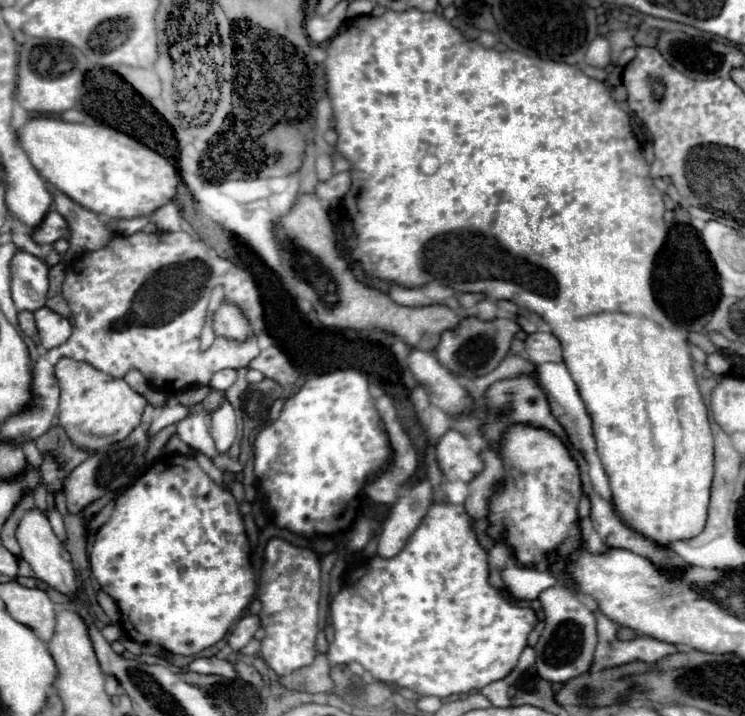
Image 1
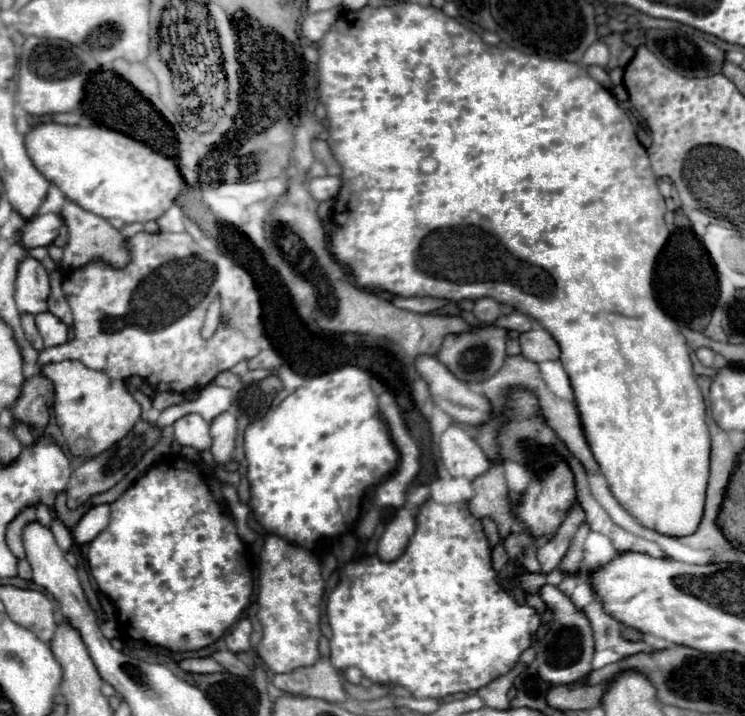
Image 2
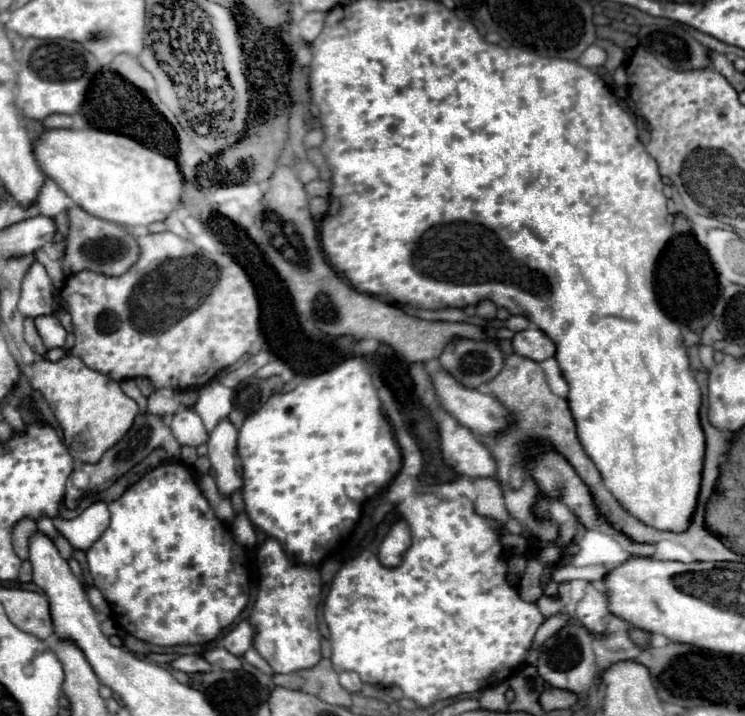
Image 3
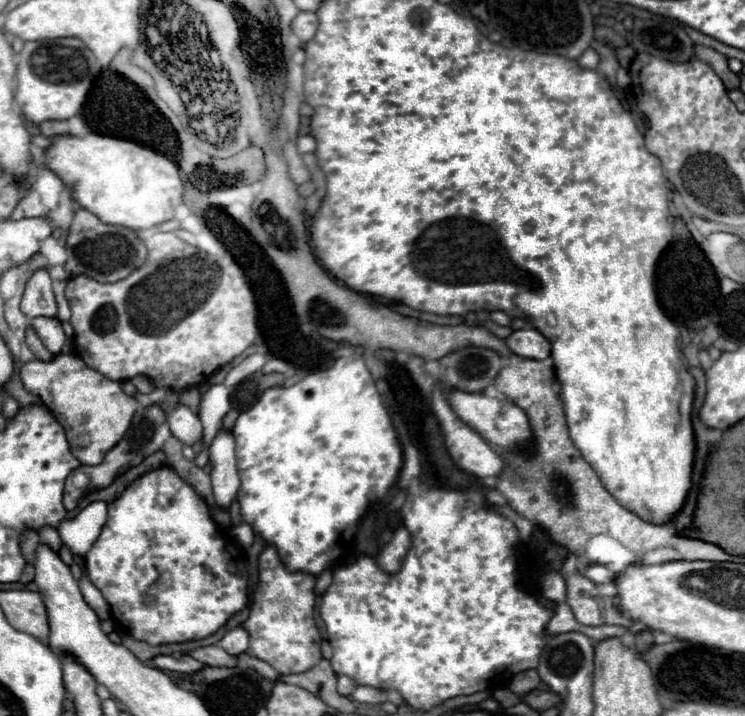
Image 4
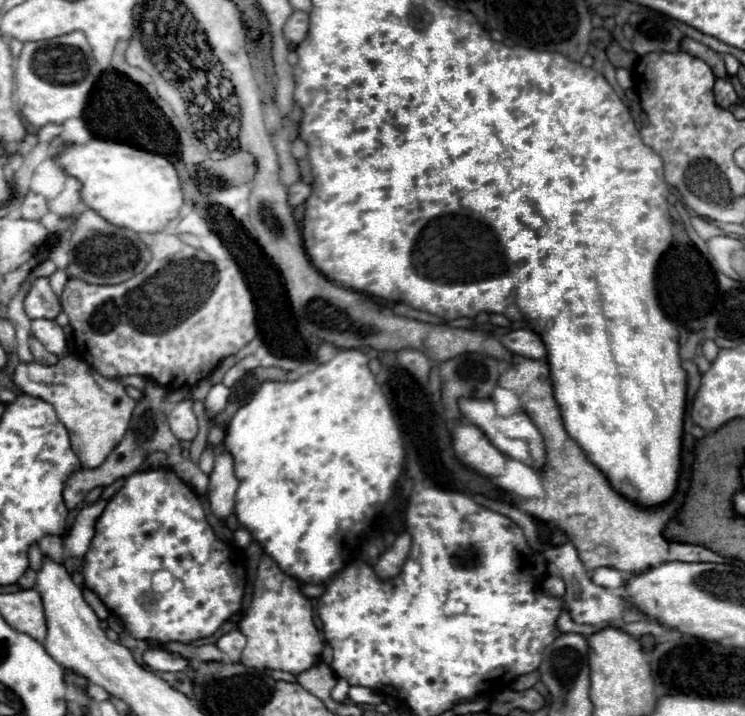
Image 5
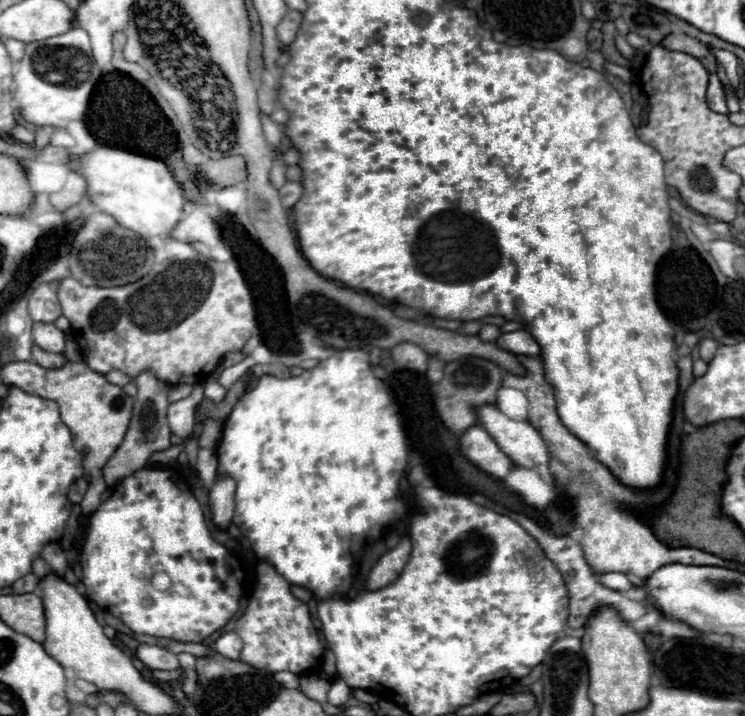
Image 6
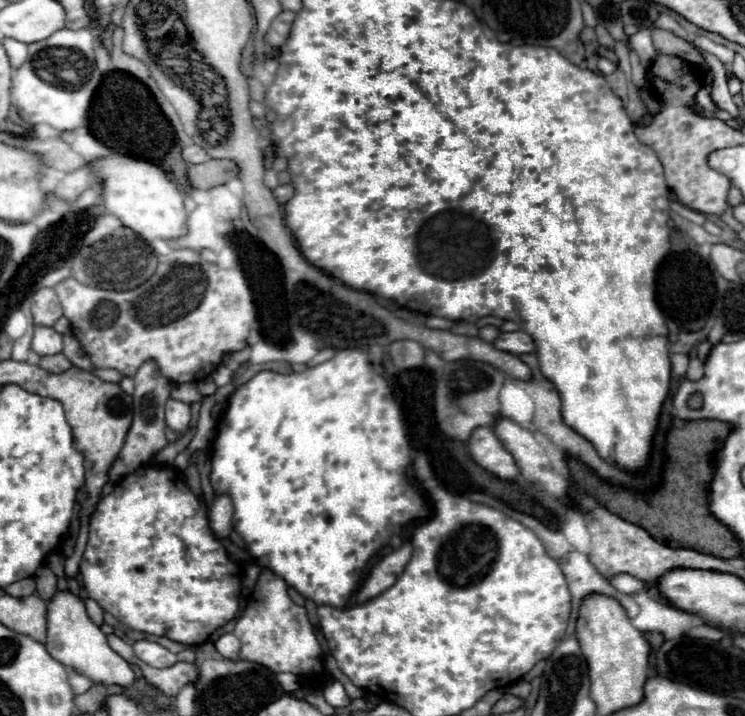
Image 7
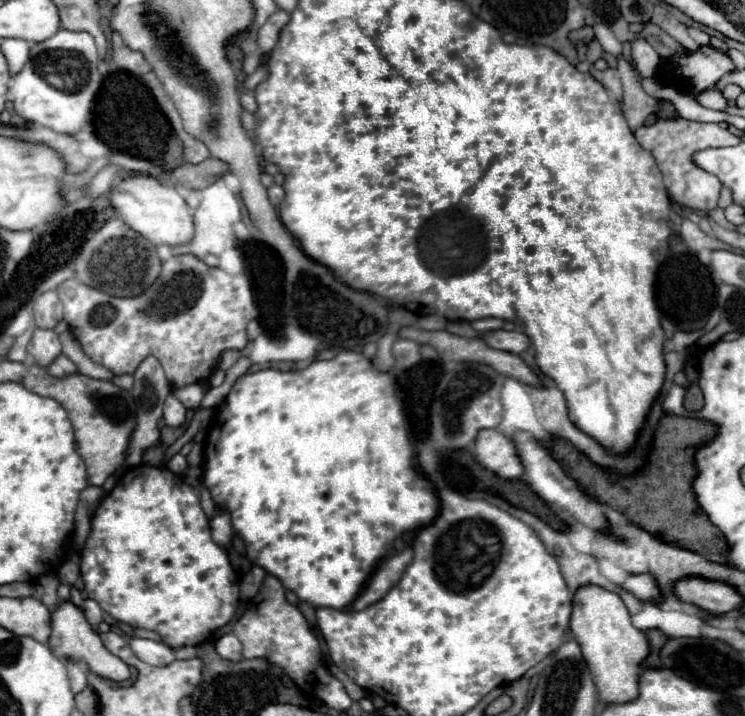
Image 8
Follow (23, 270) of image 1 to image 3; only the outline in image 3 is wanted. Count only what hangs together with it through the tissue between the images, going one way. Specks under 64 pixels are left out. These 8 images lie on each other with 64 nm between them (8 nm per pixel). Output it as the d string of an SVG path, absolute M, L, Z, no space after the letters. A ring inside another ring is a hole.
M34 262L22 280L18 308L28 318L36 318L42 314L54 314L52 280L40 262Z

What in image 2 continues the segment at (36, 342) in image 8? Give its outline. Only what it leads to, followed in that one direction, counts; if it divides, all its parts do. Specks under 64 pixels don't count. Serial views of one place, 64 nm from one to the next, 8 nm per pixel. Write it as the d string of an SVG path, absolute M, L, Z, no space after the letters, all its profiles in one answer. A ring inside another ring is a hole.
M50 312L36 314L36 326L38 326L40 336L44 338L44 348L60 346L68 340L68 326Z

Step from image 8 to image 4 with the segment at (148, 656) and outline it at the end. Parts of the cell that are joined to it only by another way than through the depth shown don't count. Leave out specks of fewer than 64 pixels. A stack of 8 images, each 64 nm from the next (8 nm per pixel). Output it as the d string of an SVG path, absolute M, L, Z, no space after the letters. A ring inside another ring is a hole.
M182 654L182 656L156 656L154 666L158 666L160 670L172 670L172 672L182 672L182 674L192 674L204 668L202 662L198 662L196 658L192 658L190 654Z

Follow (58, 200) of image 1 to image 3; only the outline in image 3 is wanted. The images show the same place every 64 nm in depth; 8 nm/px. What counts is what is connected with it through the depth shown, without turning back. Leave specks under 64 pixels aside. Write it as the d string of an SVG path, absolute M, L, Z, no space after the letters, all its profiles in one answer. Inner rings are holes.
M72 206L68 210L68 238L66 238L66 252L62 258L62 270L66 274L76 274L80 270L92 270L92 272L104 272L108 276L120 276L124 274L138 256L138 244L132 234L128 234L122 226L96 218L82 210L80 206Z

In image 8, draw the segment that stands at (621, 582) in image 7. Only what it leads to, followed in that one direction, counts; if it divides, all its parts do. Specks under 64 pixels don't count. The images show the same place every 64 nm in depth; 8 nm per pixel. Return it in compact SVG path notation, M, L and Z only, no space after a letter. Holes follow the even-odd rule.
M648 574L628 576L626 582L622 584L622 588L626 592L634 594L638 600L660 600L660 592L658 592L652 576L648 576Z

